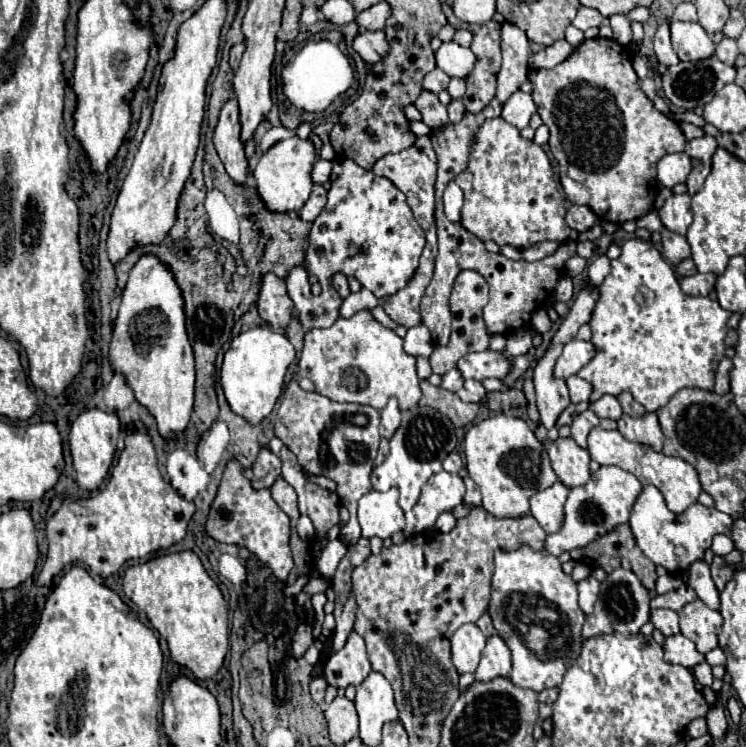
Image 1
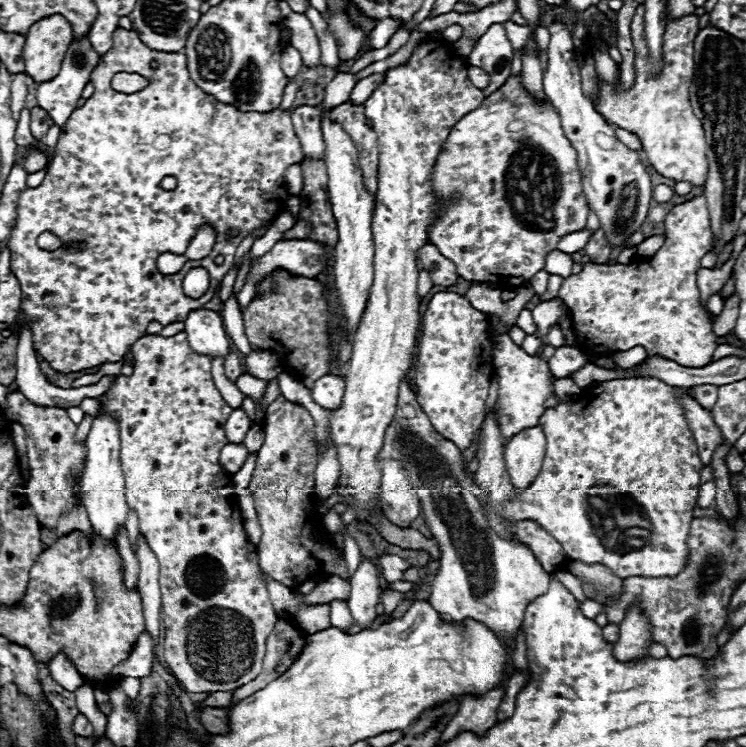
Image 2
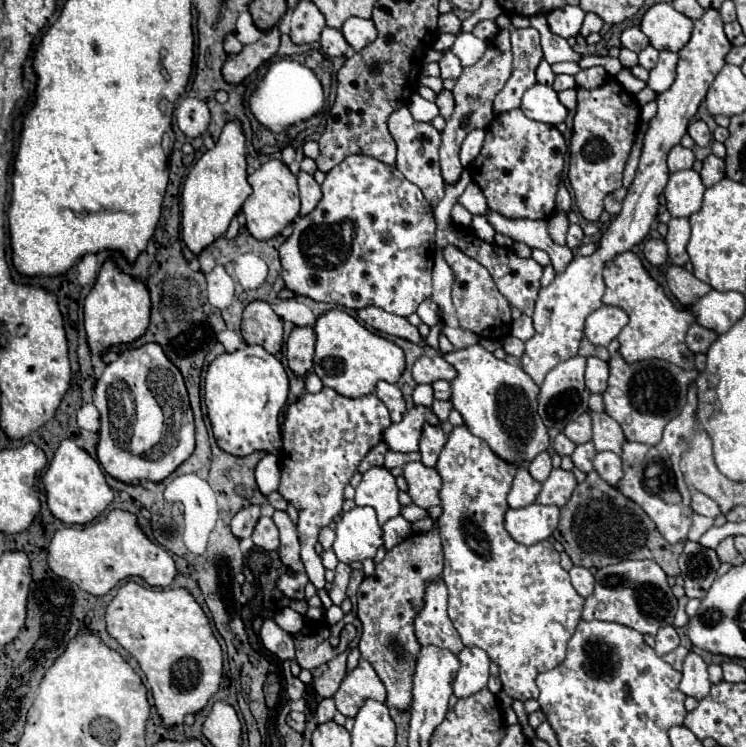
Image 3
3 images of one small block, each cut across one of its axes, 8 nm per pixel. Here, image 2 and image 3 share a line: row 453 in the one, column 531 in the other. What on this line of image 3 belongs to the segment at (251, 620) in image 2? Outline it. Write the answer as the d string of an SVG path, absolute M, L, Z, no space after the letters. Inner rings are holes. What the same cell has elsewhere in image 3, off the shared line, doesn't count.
M516 108L494 116L486 128L484 148L468 166L468 172L484 192L490 210L514 220L546 220L556 208L554 198L566 150L566 140L556 126L530 120Z

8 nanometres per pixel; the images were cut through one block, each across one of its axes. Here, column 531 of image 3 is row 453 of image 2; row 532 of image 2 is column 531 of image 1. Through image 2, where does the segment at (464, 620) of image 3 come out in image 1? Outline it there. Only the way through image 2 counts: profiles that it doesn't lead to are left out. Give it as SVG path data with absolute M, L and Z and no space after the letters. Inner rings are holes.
M522 546L516 552L496 550L496 572L492 576L492 598L488 612L494 620L498 636L508 644L512 652L510 680L516 686L532 688L534 692L560 686L564 672L580 656L584 624L584 612L578 608L577 583L562 572L560 560L546 550L534 552L528 546Z

